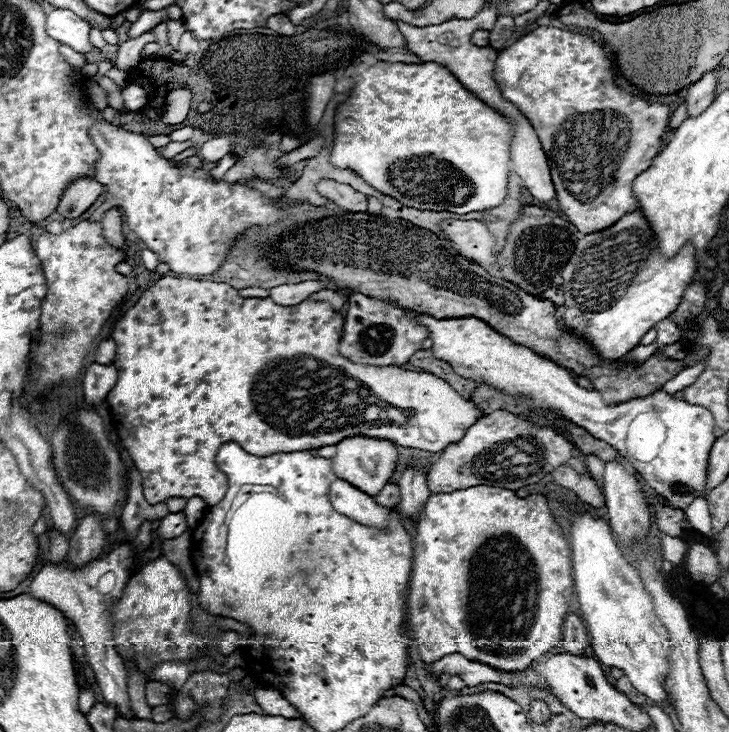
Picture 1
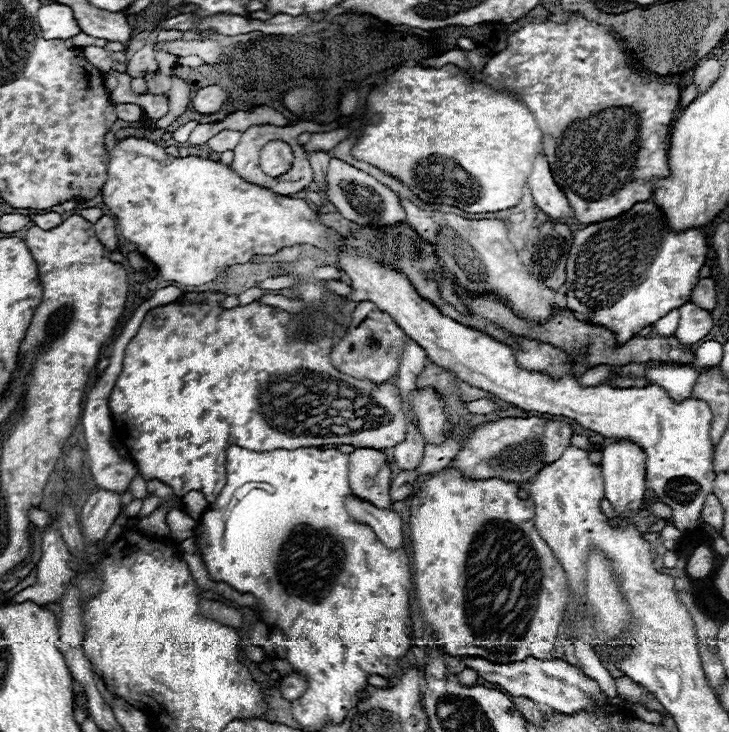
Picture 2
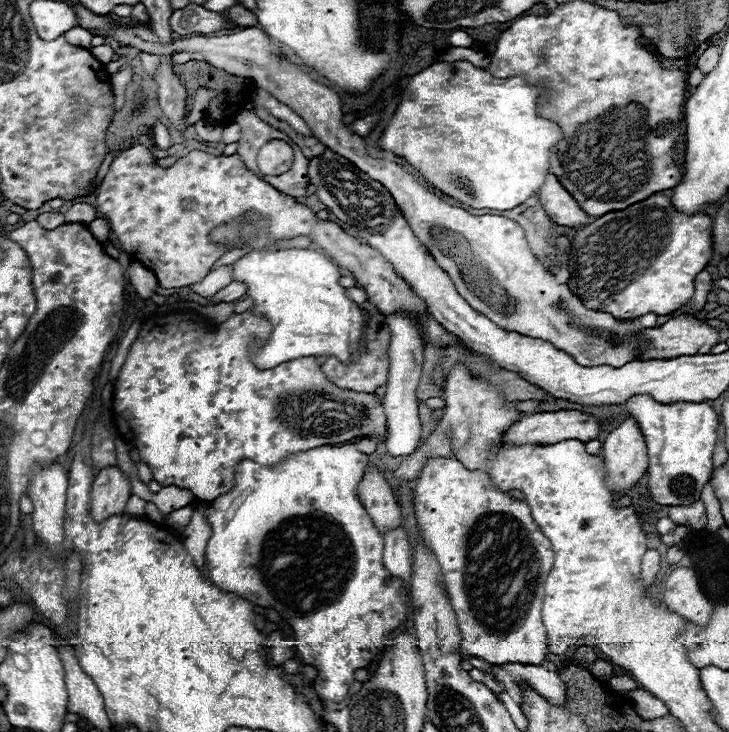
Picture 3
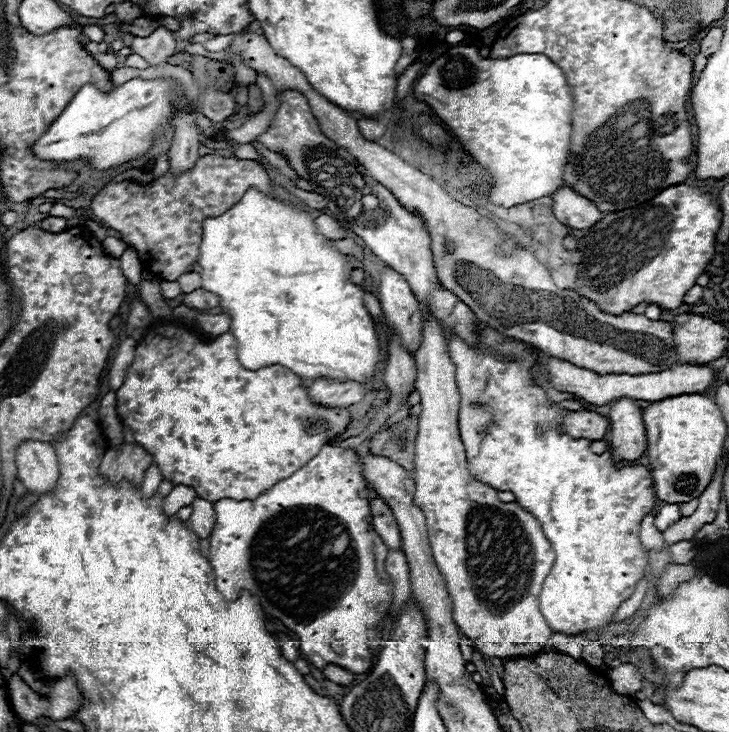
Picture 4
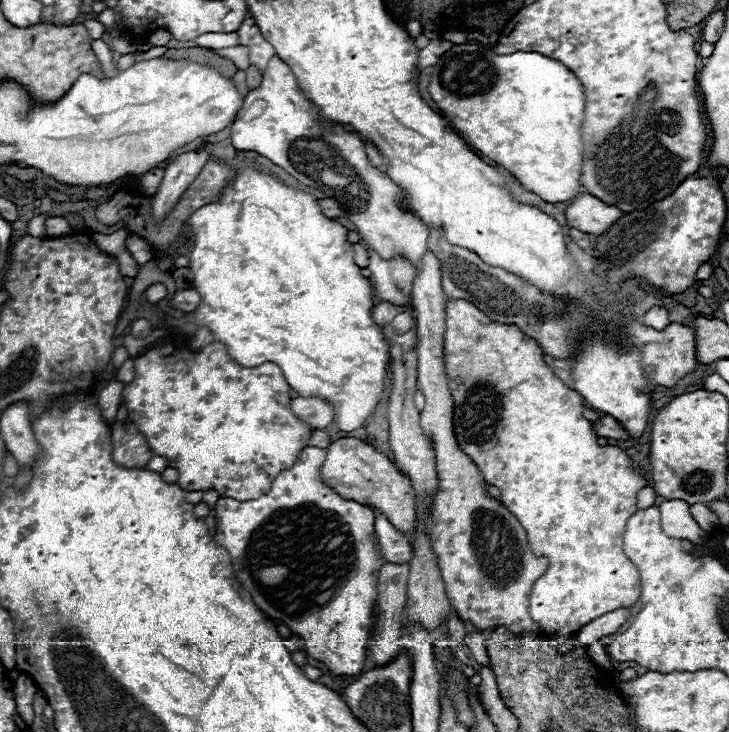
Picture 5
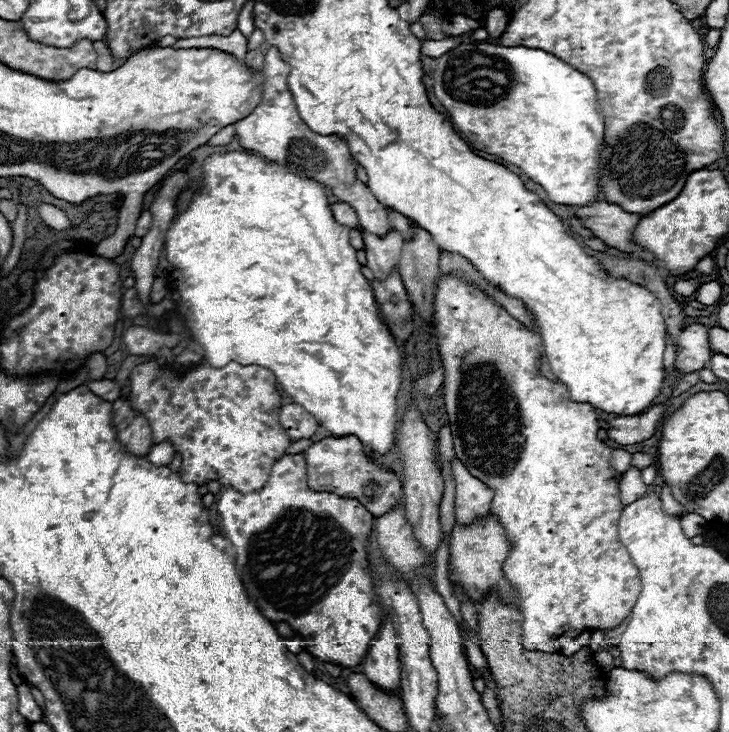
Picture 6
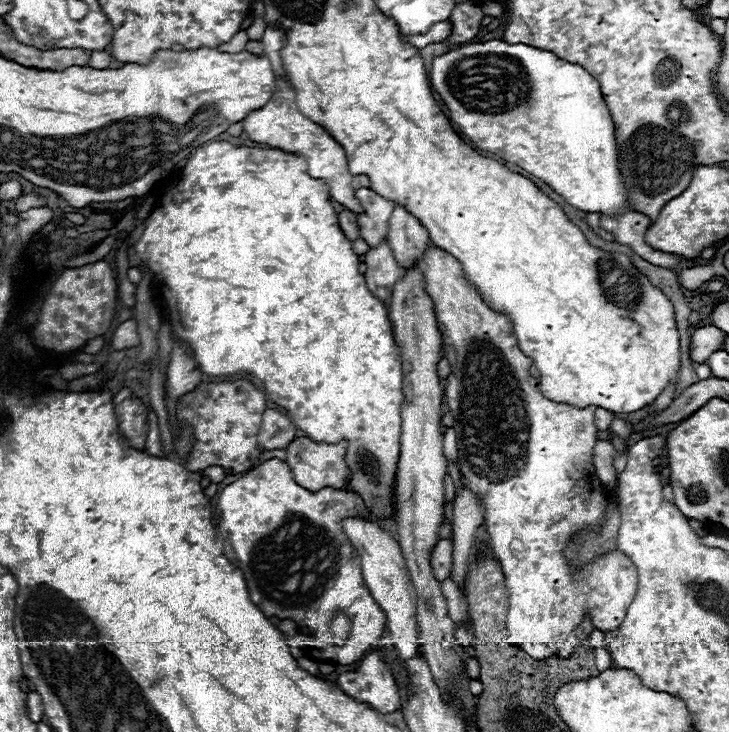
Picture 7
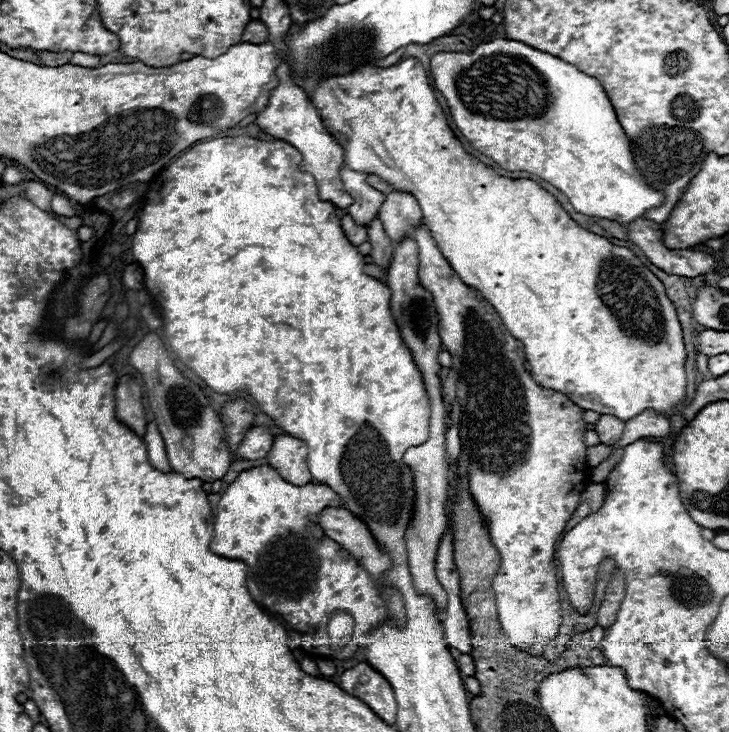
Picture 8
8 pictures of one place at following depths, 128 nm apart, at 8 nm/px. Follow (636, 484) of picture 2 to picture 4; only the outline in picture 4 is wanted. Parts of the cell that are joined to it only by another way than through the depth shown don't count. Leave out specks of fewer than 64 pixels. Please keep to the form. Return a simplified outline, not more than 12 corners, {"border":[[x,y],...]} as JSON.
{"border":[[632,398],[610,406],[614,460],[636,460],[646,450],[642,408]]}

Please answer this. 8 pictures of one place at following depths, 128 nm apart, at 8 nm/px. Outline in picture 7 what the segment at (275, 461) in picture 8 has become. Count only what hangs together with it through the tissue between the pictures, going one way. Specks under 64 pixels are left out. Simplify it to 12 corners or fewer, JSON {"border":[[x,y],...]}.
{"border":[[300,436],[286,446],[294,480],[312,492],[344,490],[346,442]]}

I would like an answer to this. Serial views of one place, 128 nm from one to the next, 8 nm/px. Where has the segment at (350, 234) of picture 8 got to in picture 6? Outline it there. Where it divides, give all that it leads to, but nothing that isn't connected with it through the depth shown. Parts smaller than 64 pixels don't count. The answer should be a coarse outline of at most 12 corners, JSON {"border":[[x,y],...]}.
{"border":[[348,204],[330,206],[334,220],[348,230],[360,228],[358,216]]}

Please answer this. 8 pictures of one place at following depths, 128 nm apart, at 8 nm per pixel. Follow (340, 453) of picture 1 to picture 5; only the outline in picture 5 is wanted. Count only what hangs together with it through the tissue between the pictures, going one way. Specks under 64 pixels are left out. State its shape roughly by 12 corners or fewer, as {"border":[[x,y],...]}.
{"border":[[376,512],[376,538],[386,562],[408,564],[408,536]]}

